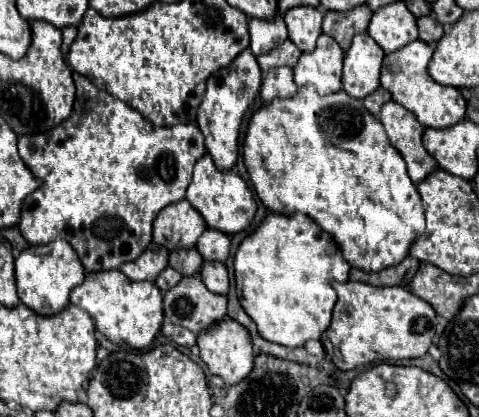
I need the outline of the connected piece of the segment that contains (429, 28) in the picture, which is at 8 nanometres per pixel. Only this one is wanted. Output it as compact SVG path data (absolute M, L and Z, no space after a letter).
M422 16L416 20L418 24L418 36L420 40L428 42L430 46L436 46L436 42L444 36L444 26L436 22L432 16Z

